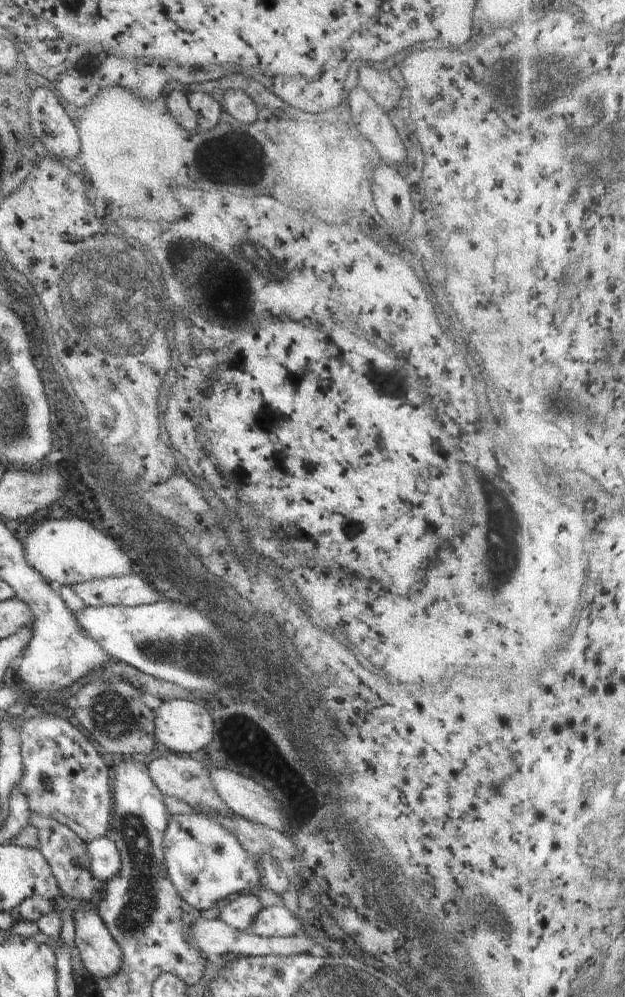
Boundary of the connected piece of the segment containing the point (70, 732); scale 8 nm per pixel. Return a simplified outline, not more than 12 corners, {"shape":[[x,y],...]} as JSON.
{"shape":[[40,710],[21,726],[21,793],[84,843],[108,832],[101,750]]}

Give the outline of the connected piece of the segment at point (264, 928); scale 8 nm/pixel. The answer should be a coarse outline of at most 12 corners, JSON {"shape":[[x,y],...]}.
{"shape":[[283,904],[264,907],[250,933],[291,937],[305,931]]}

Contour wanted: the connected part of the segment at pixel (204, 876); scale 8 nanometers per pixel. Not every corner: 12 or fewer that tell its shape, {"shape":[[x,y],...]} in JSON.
{"shape":[[200,811],[172,815],[165,877],[199,911],[262,884],[259,863]]}

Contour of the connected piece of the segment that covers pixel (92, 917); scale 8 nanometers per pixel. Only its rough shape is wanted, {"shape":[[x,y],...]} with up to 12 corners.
{"shape":[[94,904],[73,907],[75,947],[94,977],[122,953]]}

